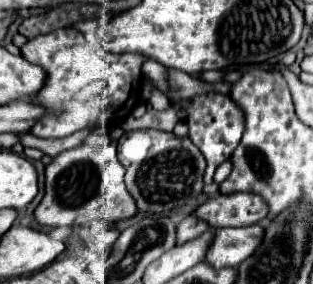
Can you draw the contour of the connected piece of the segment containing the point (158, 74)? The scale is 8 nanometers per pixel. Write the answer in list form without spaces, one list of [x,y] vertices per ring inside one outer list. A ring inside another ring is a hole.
[[[144,61],[144,65],[142,65],[142,73],[146,75],[146,77],[150,77],[150,79],[154,79],[156,83],[158,83],[158,87],[160,87],[160,91],[162,93],[166,93],[166,89],[168,89],[168,85],[166,85],[166,67],[162,67],[162,65],[158,65],[156,61]]]

